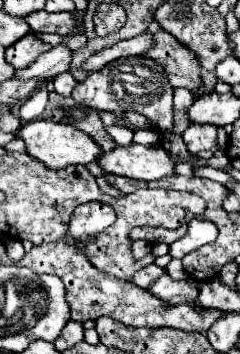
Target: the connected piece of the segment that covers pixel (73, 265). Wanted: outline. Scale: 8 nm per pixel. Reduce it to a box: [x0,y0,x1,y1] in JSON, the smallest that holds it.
[18,242,222,332]

